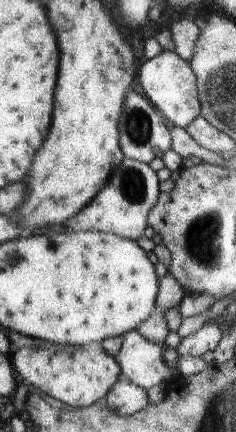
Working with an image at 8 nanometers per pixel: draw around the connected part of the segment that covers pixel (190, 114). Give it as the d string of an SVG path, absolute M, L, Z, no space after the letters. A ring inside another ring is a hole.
M162 51L156 58L147 60L139 68L139 84L150 104L153 104L164 119L175 127L185 129L200 116L197 78L188 62L182 60L175 51Z

